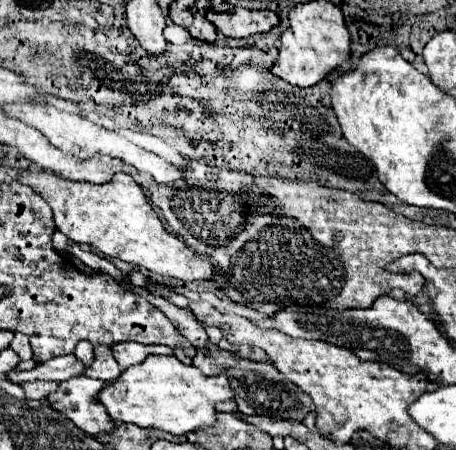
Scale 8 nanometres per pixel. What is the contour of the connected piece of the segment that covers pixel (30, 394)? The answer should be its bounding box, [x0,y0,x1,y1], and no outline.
[18,381,58,401]

